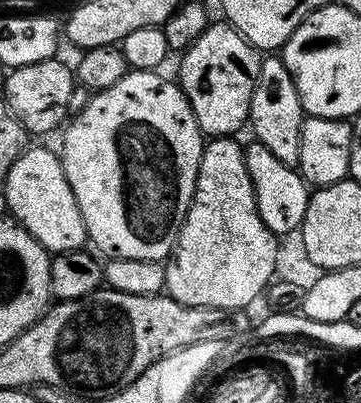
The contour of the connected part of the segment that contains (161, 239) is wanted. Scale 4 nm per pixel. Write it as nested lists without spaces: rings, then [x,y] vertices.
[[[131,70],[113,88],[105,88],[92,93],[82,111],[66,123],[63,134],[63,150],[61,157],[65,176],[69,180],[69,188],[73,188],[73,196],[77,200],[77,208],[81,208],[81,216],[85,220],[87,237],[93,243],[96,251],[104,250],[111,258],[128,258],[129,260],[153,260],[163,262],[170,255],[175,246],[175,239],[179,237],[179,229],[183,227],[183,221],[187,215],[187,209],[191,206],[191,198],[195,194],[195,181],[199,171],[199,161],[203,155],[205,135],[200,130],[197,120],[193,116],[193,108],[189,100],[183,95],[178,81],[162,78],[162,73],[154,70]]]

